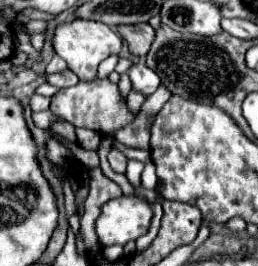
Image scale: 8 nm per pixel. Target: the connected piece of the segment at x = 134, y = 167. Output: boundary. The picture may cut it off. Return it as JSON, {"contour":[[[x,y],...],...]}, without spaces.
{"contour":[[[128,159],[128,169],[126,169],[126,177],[130,179],[130,183],[134,187],[140,185],[140,173],[144,169],[144,163],[142,161],[136,161],[136,159]]]}

